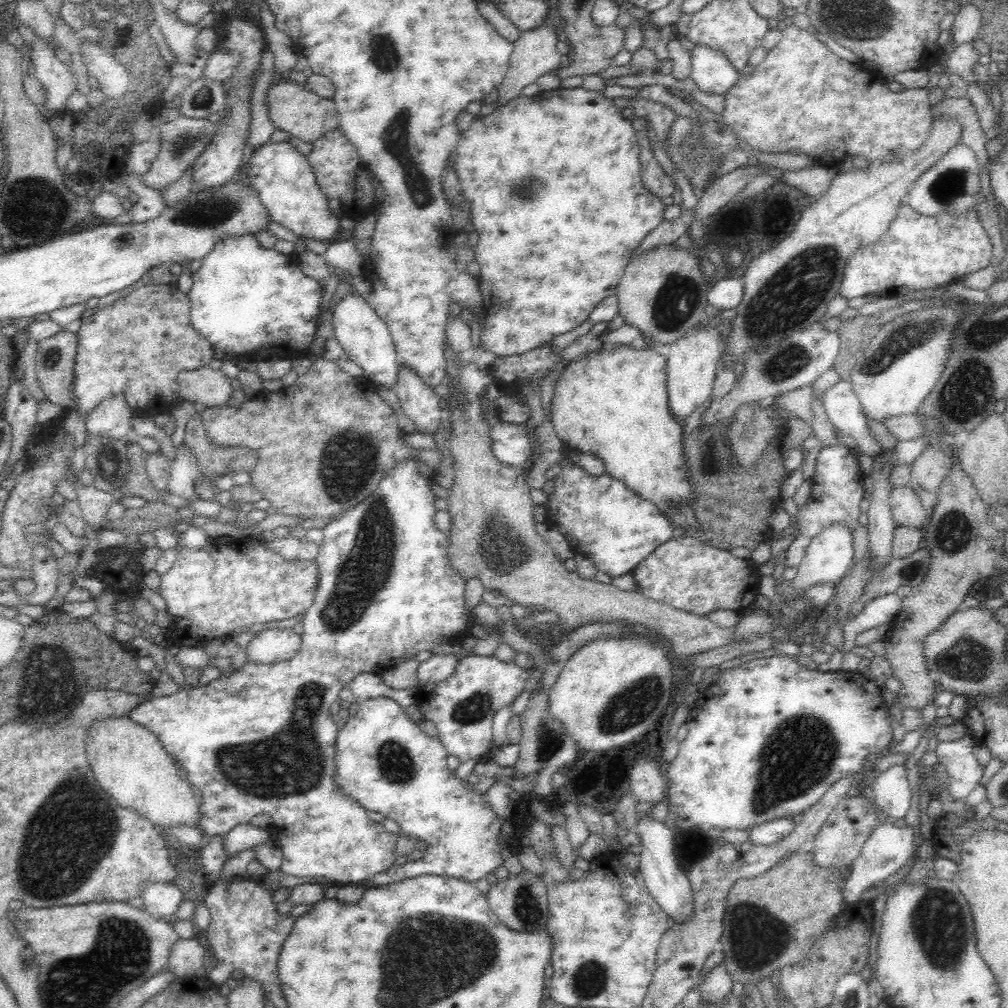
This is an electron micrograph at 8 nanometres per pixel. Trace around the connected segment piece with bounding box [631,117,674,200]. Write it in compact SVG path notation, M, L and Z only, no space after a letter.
M633 117L631 121L641 150L639 154L640 179L642 179L644 189L661 200L674 192L674 185L650 151L648 136L646 136L646 121L646 118L640 117Z

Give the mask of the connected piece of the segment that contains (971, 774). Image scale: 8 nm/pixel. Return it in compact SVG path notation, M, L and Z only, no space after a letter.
M968 734L959 740L940 741L934 743L934 751L936 752L939 762L941 762L947 770L949 776L949 793L956 800L964 801L967 799L974 788L977 787L978 781L982 776L982 766L976 761L976 757L972 753L974 742Z

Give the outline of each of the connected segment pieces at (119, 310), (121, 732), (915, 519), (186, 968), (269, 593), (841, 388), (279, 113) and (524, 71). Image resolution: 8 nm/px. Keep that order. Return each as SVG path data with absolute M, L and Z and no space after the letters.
M139 284L130 292L130 294L124 296L124 298L119 298L115 302L112 302L112 304L92 313L91 316L83 318L81 320L81 327L77 333L77 338L79 344L73 365L75 378L71 385L71 392L76 402L76 407L74 409L76 409L79 416L87 417L96 406L100 406L100 402L104 402L106 398L112 398L112 396L121 393L125 396L126 405L135 415L156 416L161 413L169 414L170 409L173 406L178 406L182 401L180 385L178 385L178 374L186 370L196 370L196 368L209 366L210 362L213 360L212 344L210 344L208 339L203 338L196 332L196 330L194 330L194 327L191 324L191 302L189 296L180 291L180 289L177 288L177 284Z
M124 716L96 721L88 729L85 743L86 754L98 784L120 806L136 811L140 817L144 816L169 838L171 836L169 827L178 825L179 827L199 828L202 813L200 813L198 797L192 791L191 784L180 776L179 770L156 735Z
M909 486L894 487L889 497L894 522L924 530L931 511L922 506L916 492Z
M197 936L178 939L172 945L166 970L176 977L192 976L199 968L208 966L204 958L205 952L206 948Z
M216 537L212 540L208 540L204 548L200 550L188 550L184 546L179 546L179 555L177 561L169 568L166 574L160 577L158 584L158 594L164 599L166 605L166 612L174 618L174 644L176 646L195 646L204 647L207 642L216 638L226 639L230 636L233 631L237 629L248 629L256 624L270 623L276 620L287 620L296 616L297 614L304 614L312 600L314 600L314 590L316 590L316 584L318 584L318 567L316 561L294 561L290 563L278 553L266 549L264 545L260 546L260 540L246 537L241 539L233 539L232 537Z
M840 380L834 387L826 388L817 402L837 430L849 434L859 450L871 457L880 455L882 445L872 437L867 419L851 382Z
M280 79L266 88L266 113L272 121L274 130L282 130L292 137L300 138L306 143L312 143L322 134L339 128L339 115L334 110L331 99L318 96L306 87L294 81Z
M540 24L532 30L521 31L520 36L513 42L513 51L510 55L509 69L506 76L499 86L499 99L501 105L506 104L508 100L516 98L520 94L520 90L528 84L536 82L542 74L554 73L557 68L560 68L564 57L558 53L556 45L559 42L556 35L555 27L546 24Z

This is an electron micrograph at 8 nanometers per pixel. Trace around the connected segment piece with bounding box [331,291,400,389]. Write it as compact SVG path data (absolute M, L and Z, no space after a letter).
M353 291L344 294L334 303L331 315L335 338L346 355L364 370L364 376L371 384L380 383L380 387L394 389L400 359L388 325L376 314L364 295Z

